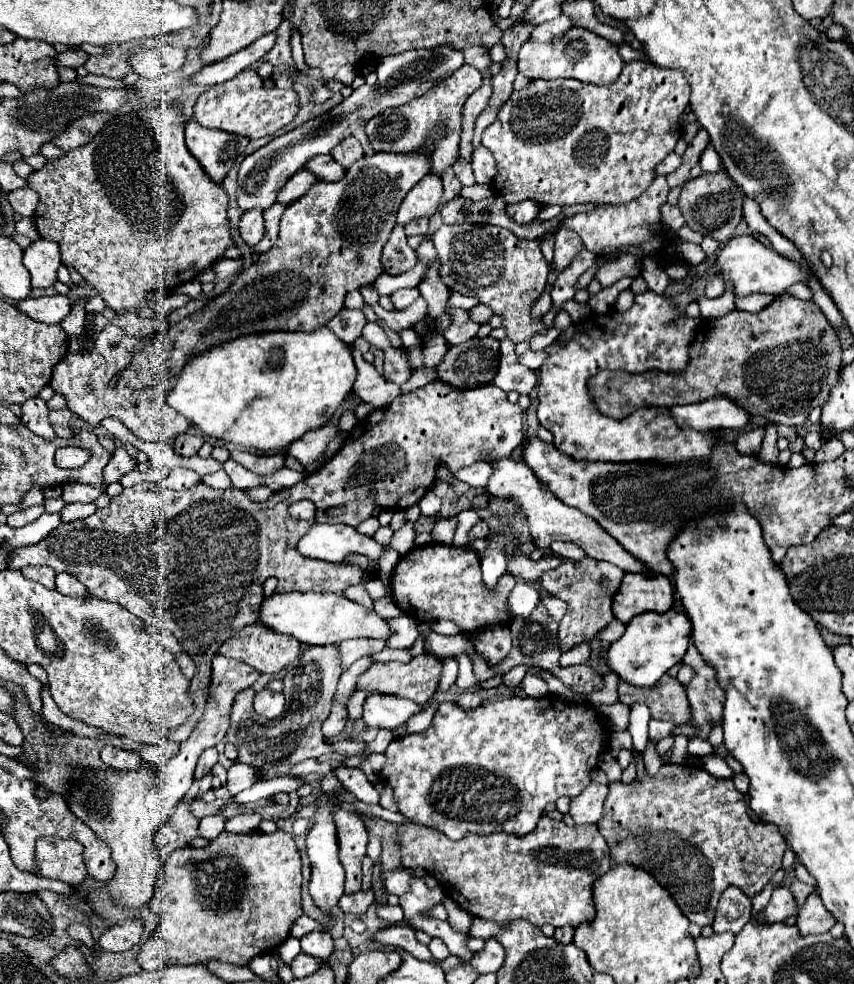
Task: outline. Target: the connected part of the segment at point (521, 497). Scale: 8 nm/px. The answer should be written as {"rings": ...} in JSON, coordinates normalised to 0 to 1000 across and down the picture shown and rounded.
{"rings":[[[591,463],[591,465],[580,465],[580,467],[573,467],[573,472],[577,474],[577,482],[575,486],[570,488],[568,492],[568,498],[570,502],[575,502],[577,506],[589,506],[589,508],[601,508],[608,516],[610,516],[610,522],[617,526],[617,533],[619,533],[619,543],[626,551],[629,557],[636,557],[641,559],[645,551],[650,549],[659,549],[659,551],[671,551],[676,553],[678,557],[685,559],[687,565],[697,567],[697,569],[708,569],[708,571],[715,571],[725,577],[730,577],[732,581],[755,581],[755,573],[751,573],[748,569],[744,569],[727,553],[720,551],[720,547],[715,543],[711,543],[694,526],[676,520],[673,516],[669,514],[662,514],[655,506],[650,506],[645,500],[638,500],[633,498],[631,494],[631,488],[626,486],[626,482],[622,480],[622,476],[615,472],[615,470],[608,470],[608,467],[601,467],[598,463]]]}

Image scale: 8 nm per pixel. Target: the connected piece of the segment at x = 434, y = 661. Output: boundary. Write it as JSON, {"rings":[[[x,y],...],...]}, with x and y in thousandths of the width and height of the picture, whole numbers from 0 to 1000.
{"rings":[[[507,665],[486,667],[481,673],[441,673],[430,683],[425,683],[418,691],[416,701],[425,701],[430,705],[458,705],[484,711],[491,717],[498,717],[500,711],[507,707],[512,693],[516,687],[516,671]]]}

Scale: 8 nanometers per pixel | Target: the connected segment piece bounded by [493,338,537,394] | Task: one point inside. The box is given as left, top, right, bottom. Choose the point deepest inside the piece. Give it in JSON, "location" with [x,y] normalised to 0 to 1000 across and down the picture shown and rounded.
{"location":[598,381]}

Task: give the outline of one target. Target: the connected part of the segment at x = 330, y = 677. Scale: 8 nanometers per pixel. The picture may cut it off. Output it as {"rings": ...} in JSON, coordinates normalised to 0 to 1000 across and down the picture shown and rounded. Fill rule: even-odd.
{"rings":[[[362,657],[352,665],[352,673],[348,677],[341,677],[331,689],[334,699],[331,705],[336,709],[334,726],[327,730],[327,736],[315,736],[310,742],[301,742],[296,736],[294,744],[289,740],[287,748],[263,748],[263,752],[273,754],[278,758],[278,774],[296,778],[306,791],[327,791],[336,789],[341,778],[348,774],[355,774],[359,770],[374,770],[385,762],[381,756],[381,748],[376,746],[376,736],[385,728],[388,722],[388,709],[392,705],[395,693],[399,687],[399,671],[397,671],[397,659],[395,657]]]}

